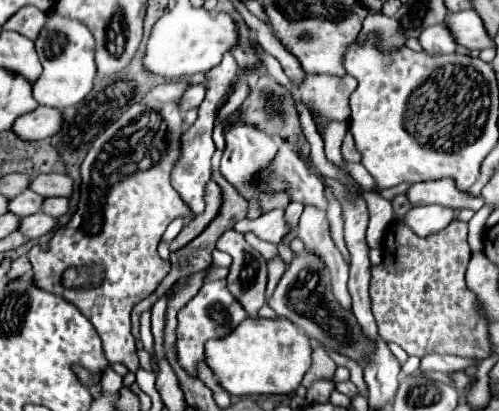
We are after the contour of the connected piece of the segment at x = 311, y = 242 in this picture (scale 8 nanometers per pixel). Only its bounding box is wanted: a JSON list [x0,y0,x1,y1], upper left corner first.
[298,205,350,309]

